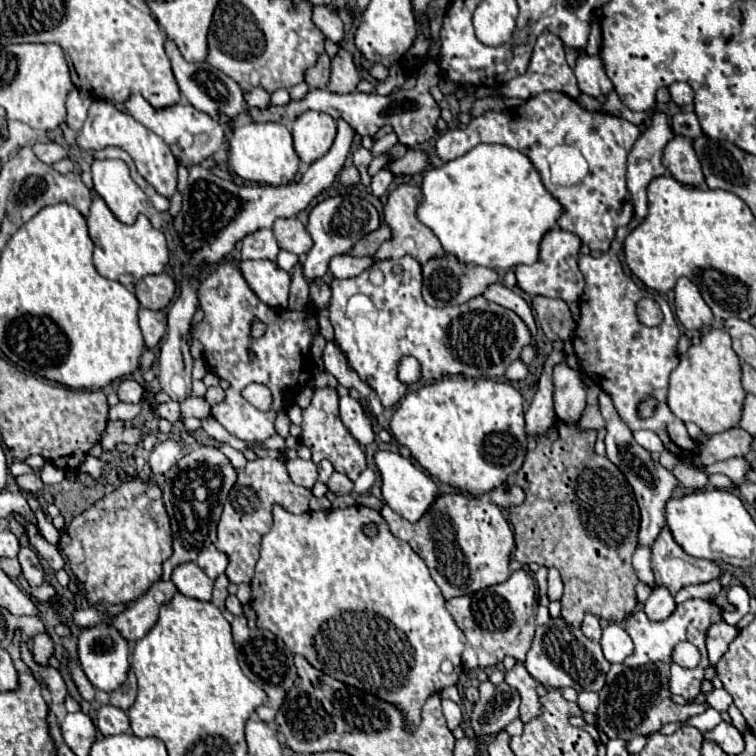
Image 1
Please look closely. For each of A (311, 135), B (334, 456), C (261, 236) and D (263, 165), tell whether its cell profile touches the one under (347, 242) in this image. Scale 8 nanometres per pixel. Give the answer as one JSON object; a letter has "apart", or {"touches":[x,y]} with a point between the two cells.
{"A":"apart","B":"apart","C":"apart","D":"apart"}

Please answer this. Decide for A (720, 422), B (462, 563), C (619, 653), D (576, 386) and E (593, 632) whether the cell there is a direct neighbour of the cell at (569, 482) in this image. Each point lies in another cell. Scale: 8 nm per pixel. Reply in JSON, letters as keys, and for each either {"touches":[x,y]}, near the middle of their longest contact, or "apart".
{"A":"apart","B":{"touches":[514,537]},"C":{"touches":[614,622]},"D":{"touches":[566,422]},"E":{"touches":[594,615]}}

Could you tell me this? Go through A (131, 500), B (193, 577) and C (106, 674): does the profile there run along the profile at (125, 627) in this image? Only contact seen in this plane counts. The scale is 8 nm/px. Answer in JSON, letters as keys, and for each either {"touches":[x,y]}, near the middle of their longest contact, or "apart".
{"A":{"touches":[142,592]},"B":{"touches":[174,585]},"C":{"touches":[121,634]}}

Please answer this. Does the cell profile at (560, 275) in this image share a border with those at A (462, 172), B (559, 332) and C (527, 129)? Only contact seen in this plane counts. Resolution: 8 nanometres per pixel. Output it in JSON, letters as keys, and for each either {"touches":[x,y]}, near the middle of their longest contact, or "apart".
{"A":{"touches":[539,249]},"B":{"touches":[552,297]},"C":{"touches":[571,232]}}

